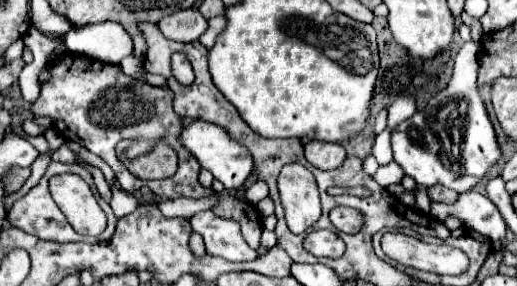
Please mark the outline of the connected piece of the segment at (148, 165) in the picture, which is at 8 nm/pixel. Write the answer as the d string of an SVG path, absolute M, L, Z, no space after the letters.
M122 140L116 146L116 152L120 160L125 162L131 174L143 180L153 180L153 178L169 178L177 170L177 152L167 146L163 140L159 140L151 152L141 154L137 158L123 157L124 150L130 145L130 140Z

